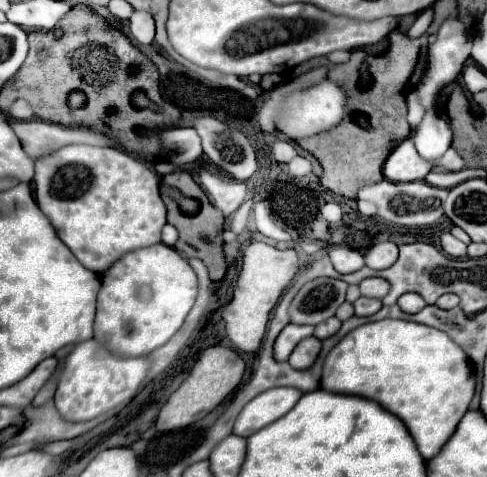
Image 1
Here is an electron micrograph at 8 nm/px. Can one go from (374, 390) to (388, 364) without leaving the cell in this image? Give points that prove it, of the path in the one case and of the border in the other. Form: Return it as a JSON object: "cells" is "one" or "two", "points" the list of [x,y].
{"cells":"one","points":[[381,379]]}

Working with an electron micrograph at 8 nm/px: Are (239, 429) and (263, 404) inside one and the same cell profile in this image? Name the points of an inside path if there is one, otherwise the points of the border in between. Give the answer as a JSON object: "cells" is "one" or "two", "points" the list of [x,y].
{"cells":"one","points":[[248,414]]}

